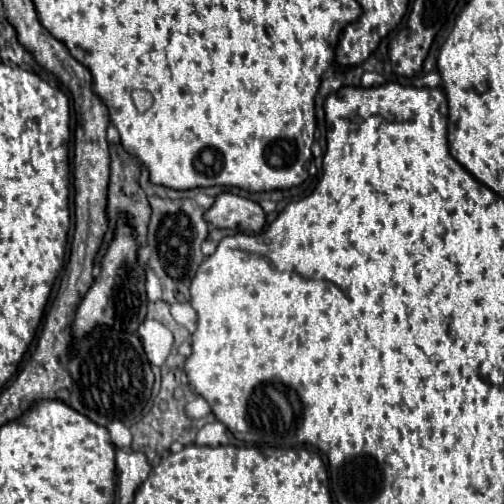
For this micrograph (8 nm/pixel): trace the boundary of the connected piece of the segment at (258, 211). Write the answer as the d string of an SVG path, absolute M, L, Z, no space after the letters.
M221 193L205 211L205 221L237 233L261 233L265 227L265 211L255 201L233 193Z

